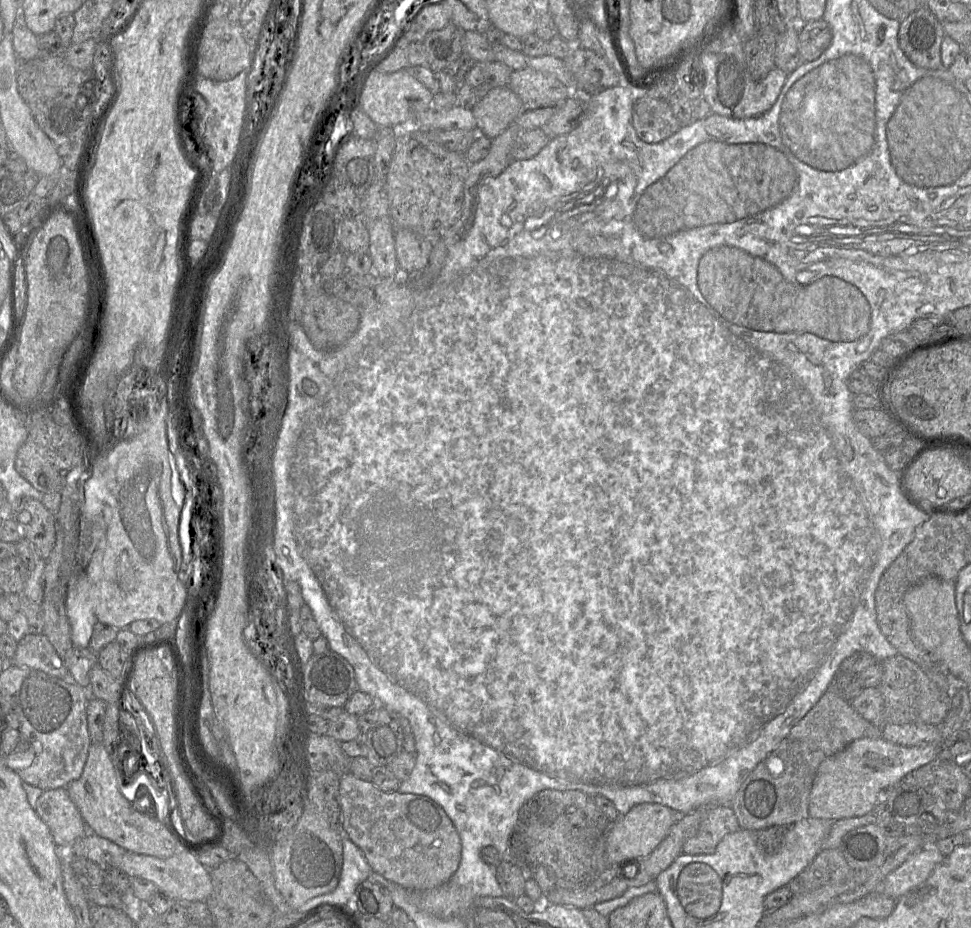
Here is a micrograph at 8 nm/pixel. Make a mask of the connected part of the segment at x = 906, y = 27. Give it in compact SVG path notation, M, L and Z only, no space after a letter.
M925 6L900 22L898 42L904 54L916 66L939 69L943 68L941 44L944 36L942 22Z

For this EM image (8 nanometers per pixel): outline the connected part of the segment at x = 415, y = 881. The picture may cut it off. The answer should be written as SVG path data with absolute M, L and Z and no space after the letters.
M351 772L340 776L338 802L342 828L362 851L372 871L408 891L425 891L448 882L459 867L461 839L452 820L427 796L384 792Z

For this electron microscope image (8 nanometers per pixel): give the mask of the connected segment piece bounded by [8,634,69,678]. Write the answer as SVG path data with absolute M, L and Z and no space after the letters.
M27 634L18 643L14 657L8 661L58 678L69 678L69 671L54 646L44 634Z

